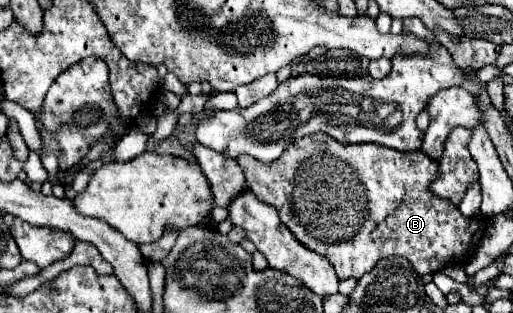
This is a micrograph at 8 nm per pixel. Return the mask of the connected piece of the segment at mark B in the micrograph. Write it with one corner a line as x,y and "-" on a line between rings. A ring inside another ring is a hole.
312,134
292,142
288,150
270,164
240,156
240,168
246,174
248,188
278,210
282,224
286,224
306,248
328,258
340,280
350,276
362,278
380,258
388,256
406,258
420,276
436,274
448,264
466,264
488,226
486,220
466,218
452,202
432,194
430,184
436,180
438,168
436,160
428,158
422,150
400,152
380,144
340,144
328,134

